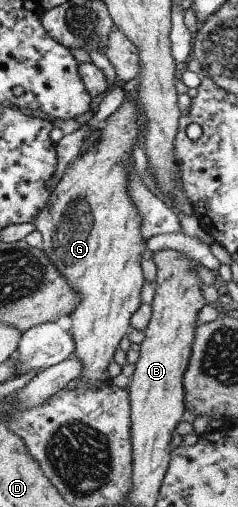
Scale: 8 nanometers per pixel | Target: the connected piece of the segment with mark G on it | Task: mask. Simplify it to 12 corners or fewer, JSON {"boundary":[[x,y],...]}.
{"boundary":[[124,98],[30,222],[81,298],[80,382],[106,373],[139,307],[142,134]]}

